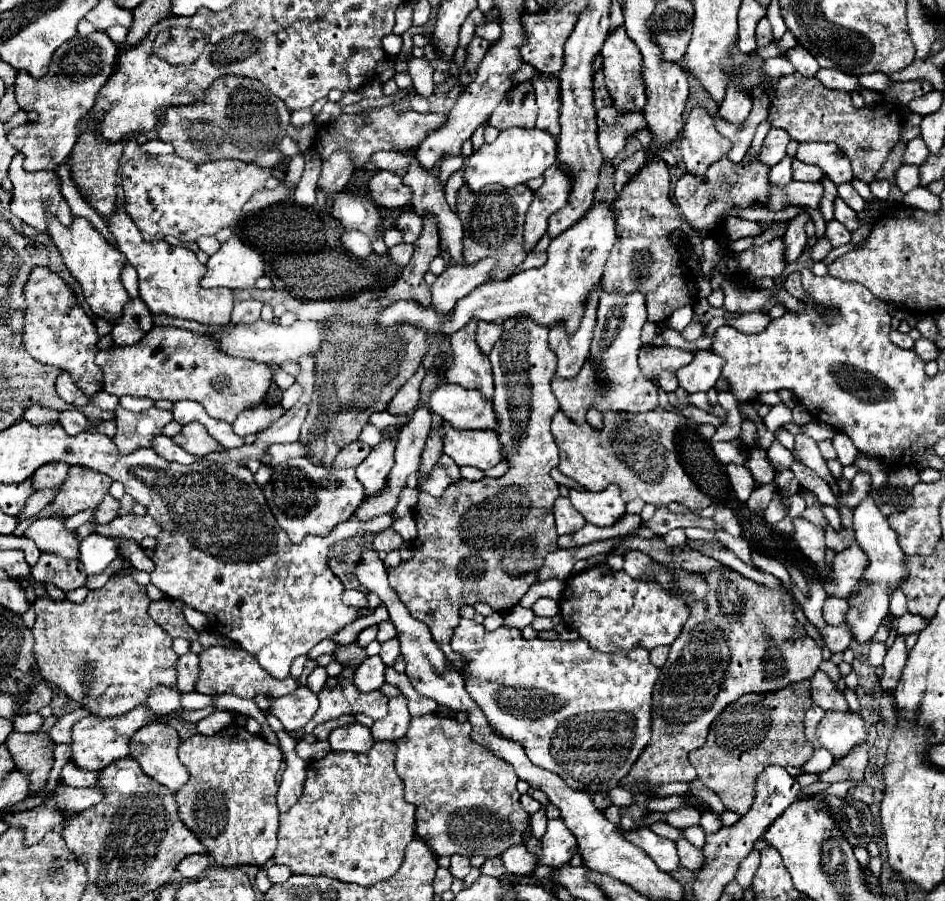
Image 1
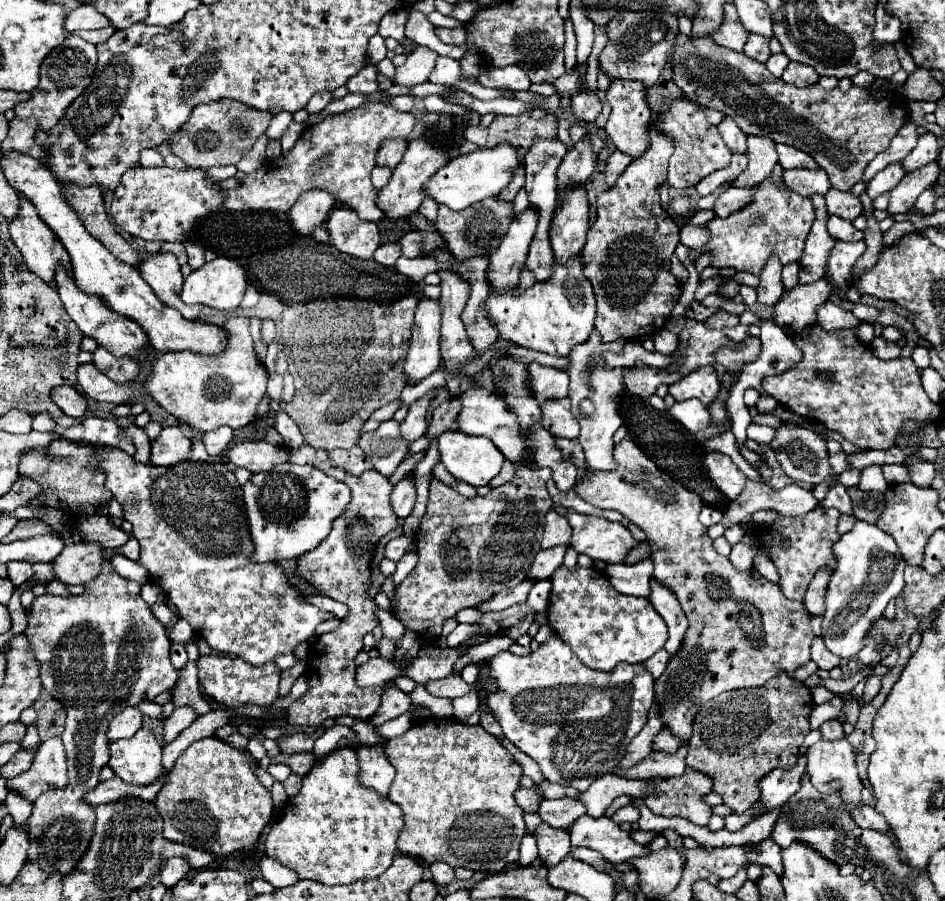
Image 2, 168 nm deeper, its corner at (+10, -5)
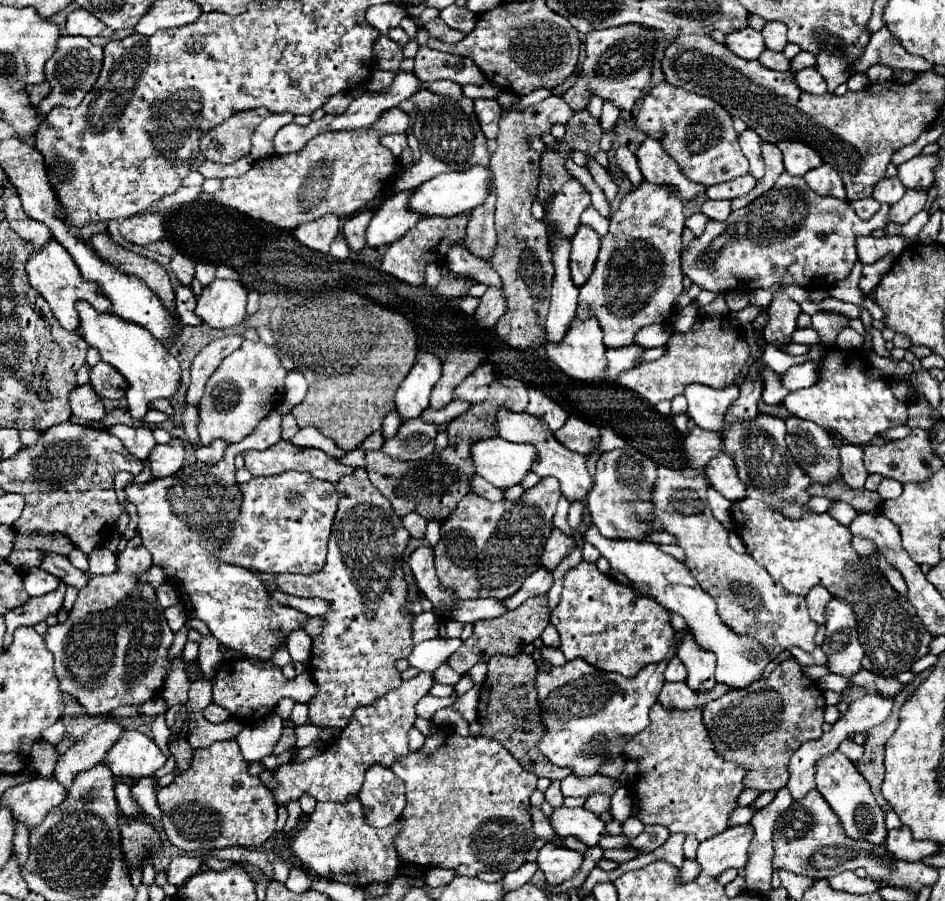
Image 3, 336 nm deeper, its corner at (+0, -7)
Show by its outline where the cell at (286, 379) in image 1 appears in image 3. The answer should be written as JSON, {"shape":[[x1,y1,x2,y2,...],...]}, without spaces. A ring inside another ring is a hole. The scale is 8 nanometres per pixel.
{"shape":[[357,448,357,450,353,450,353,452,349,452,349,454,341,456,341,458,337,458,337,462,345,464,345,466,363,466,365,468,365,464,363,464,363,450,361,448]]}

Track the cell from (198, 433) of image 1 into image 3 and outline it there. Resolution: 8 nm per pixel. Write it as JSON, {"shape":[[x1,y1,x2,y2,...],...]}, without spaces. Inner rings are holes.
{"shape":[[171,438,167,444,157,444,149,454,149,464,155,478,175,474,185,464,185,444,179,438]]}

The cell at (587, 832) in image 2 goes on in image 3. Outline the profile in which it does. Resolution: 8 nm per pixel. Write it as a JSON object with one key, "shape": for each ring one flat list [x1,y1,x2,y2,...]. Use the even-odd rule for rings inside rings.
{"shape":[[557,808,551,814,551,826,553,830,565,838,565,836,575,836,587,846,597,846,601,838,607,836,607,824,595,816,593,812,585,808]]}

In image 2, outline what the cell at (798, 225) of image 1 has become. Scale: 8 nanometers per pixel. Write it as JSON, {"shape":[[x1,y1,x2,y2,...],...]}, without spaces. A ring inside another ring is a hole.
{"shape":[[771,256,769,258,769,262,767,262,767,266,763,268,763,272,761,272,761,284,759,284,759,288,757,288,757,294,759,294,759,298,757,298,757,302,759,304,767,304,767,306,771,306,771,304,775,304,775,302,779,302,779,298,783,296,783,282,781,282,781,262,779,262,779,258,777,256]]}

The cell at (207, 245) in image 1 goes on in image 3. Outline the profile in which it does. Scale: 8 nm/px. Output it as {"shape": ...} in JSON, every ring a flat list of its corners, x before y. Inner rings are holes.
{"shape":[[199,262,197,264,197,270,195,270,195,278,201,282,201,284,211,284,215,280,215,266,213,264,203,264]]}

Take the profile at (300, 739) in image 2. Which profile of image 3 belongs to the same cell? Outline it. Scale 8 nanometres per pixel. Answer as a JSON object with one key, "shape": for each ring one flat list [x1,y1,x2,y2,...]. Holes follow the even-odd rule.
{"shape":[[283,728,281,740,277,742,273,754,283,754,287,750,295,750,295,732,293,732,293,728]]}

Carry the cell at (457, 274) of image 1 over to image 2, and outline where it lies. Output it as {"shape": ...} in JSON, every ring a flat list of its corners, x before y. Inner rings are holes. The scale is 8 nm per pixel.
{"shape":[[423,298,415,312,411,346,403,364,405,384,419,384,441,364,441,308,437,300]]}

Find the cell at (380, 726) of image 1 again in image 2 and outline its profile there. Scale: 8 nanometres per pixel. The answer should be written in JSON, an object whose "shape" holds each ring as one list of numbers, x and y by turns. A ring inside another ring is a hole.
{"shape":[[383,744,373,748,359,748,355,754,359,760,359,782,387,798,395,770,383,754]]}

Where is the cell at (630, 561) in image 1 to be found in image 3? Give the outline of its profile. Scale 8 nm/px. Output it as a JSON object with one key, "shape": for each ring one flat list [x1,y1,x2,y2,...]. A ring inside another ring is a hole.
{"shape":[[683,630,683,636,677,638,677,656,687,668,687,684,693,690,709,690,715,686,715,656,703,652,699,644,691,640,691,632]]}

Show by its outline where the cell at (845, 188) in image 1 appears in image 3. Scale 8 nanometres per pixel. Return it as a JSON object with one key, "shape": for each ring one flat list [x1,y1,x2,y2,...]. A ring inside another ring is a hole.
{"shape":[[863,198,863,200,855,200,855,202,849,202,851,208,855,210,855,214,861,218,861,220,869,220,877,210,879,210,879,202,873,200,873,198]]}

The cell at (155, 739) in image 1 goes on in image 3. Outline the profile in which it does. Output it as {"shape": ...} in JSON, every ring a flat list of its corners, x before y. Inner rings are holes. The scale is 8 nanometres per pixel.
{"shape":[[125,730,121,740,107,752,105,762,111,766,115,776,143,778,155,774,167,758,153,738,137,730]]}

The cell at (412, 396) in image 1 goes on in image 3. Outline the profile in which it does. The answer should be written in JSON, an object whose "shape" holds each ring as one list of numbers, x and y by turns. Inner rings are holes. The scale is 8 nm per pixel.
{"shape":[[377,430,377,432,373,432,363,444,361,444,361,448,363,450,381,450,381,446,383,446,383,432,381,430]]}

